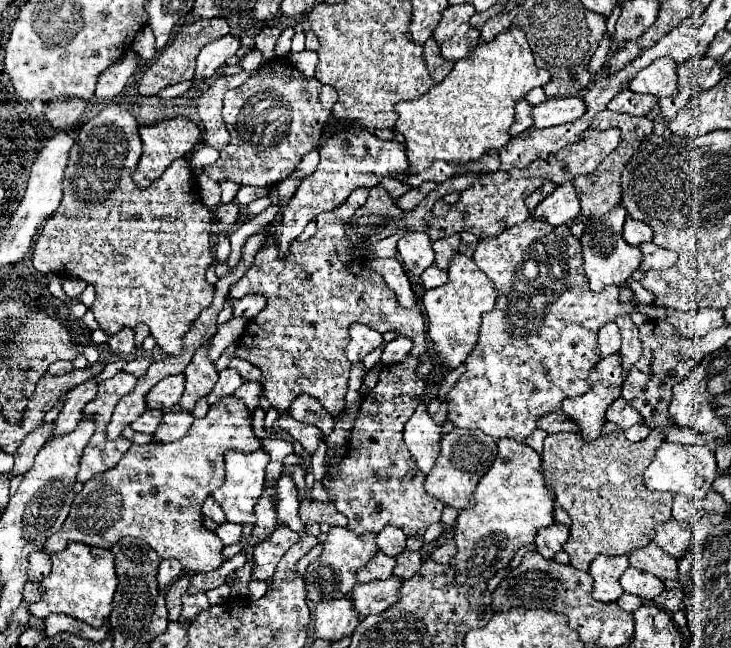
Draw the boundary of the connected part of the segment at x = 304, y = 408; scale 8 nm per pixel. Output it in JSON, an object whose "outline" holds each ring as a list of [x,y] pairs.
{"outline":[[[298,398],[292,402],[290,416],[304,422],[304,424],[316,424],[324,436],[328,436],[334,428],[334,418],[316,402],[316,398]]]}

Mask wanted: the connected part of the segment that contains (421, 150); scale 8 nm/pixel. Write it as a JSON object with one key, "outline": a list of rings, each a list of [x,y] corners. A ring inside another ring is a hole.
{"outline":[[[518,26],[500,32],[492,42],[478,44],[476,50],[468,58],[458,60],[452,72],[428,94],[396,106],[396,130],[406,138],[410,172],[420,172],[434,160],[454,164],[472,162],[480,158],[484,150],[506,146],[510,138],[508,128],[514,122],[514,104],[524,98],[530,88],[544,86],[550,80],[550,72],[534,64],[532,50]]]}

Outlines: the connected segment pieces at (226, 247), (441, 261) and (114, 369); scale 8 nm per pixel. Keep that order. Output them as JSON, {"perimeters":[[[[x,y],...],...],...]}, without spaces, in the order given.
{"perimeters":[[[[220,234],[218,246],[216,246],[216,252],[214,252],[214,258],[216,258],[220,264],[226,264],[226,262],[228,262],[228,256],[230,256],[230,240],[228,240],[226,234]]],[[[458,234],[448,236],[448,238],[442,238],[442,240],[436,240],[436,242],[432,244],[434,254],[436,254],[436,262],[434,262],[434,264],[436,264],[440,270],[446,270],[446,268],[448,268],[450,258],[458,252],[458,244],[460,244],[460,236],[458,236]]],[[[124,360],[106,364],[104,370],[102,370],[102,372],[96,376],[96,380],[98,380],[98,382],[102,382],[108,378],[112,378],[112,376],[121,371],[120,368],[124,368],[124,364],[126,364]]]]}

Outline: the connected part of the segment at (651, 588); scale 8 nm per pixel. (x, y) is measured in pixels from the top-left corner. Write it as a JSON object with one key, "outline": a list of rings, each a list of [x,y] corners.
{"outline":[[[632,566],[622,574],[620,584],[622,584],[624,592],[636,594],[644,600],[652,600],[654,596],[664,592],[664,582],[660,578],[656,578],[648,572],[642,572],[638,568],[632,568]]]}

